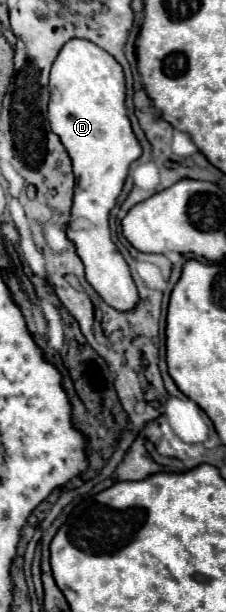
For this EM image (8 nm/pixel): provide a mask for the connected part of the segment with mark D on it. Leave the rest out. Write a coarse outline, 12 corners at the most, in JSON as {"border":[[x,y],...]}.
{"border":[[70,39],[48,117],[76,175],[68,239],[94,291],[132,311],[138,291],[110,237],[142,155],[120,63]]}

